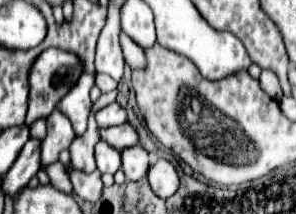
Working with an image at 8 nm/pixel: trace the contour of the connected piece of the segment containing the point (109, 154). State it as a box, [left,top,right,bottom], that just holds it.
[94,142,120,174]

